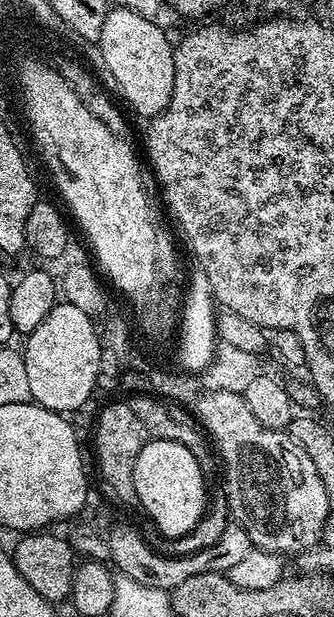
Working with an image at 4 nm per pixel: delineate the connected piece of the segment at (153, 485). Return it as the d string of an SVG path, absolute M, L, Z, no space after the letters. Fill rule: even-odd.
M149 440L138 452L138 460L134 460L134 492L138 492L139 509L153 521L167 538L180 538L199 524L206 511L206 485L200 471L198 460L194 460L194 452L190 448L182 448L182 444L174 444L174 440Z

